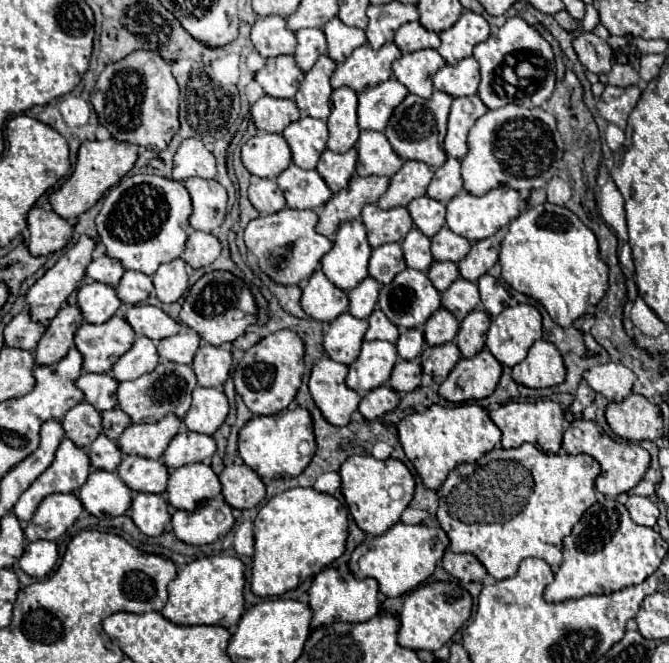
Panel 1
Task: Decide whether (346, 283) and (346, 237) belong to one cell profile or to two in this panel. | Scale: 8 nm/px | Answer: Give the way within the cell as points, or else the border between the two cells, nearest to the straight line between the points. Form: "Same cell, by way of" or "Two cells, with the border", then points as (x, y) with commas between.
Same cell, by way of (352, 260)

